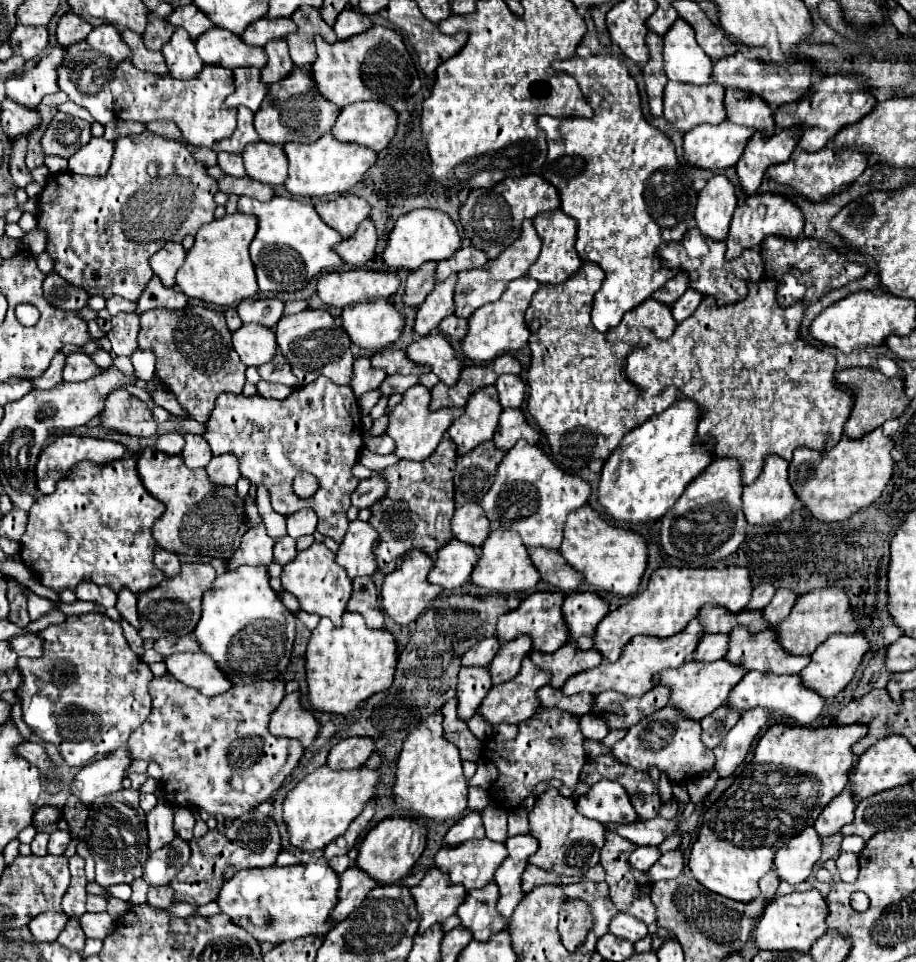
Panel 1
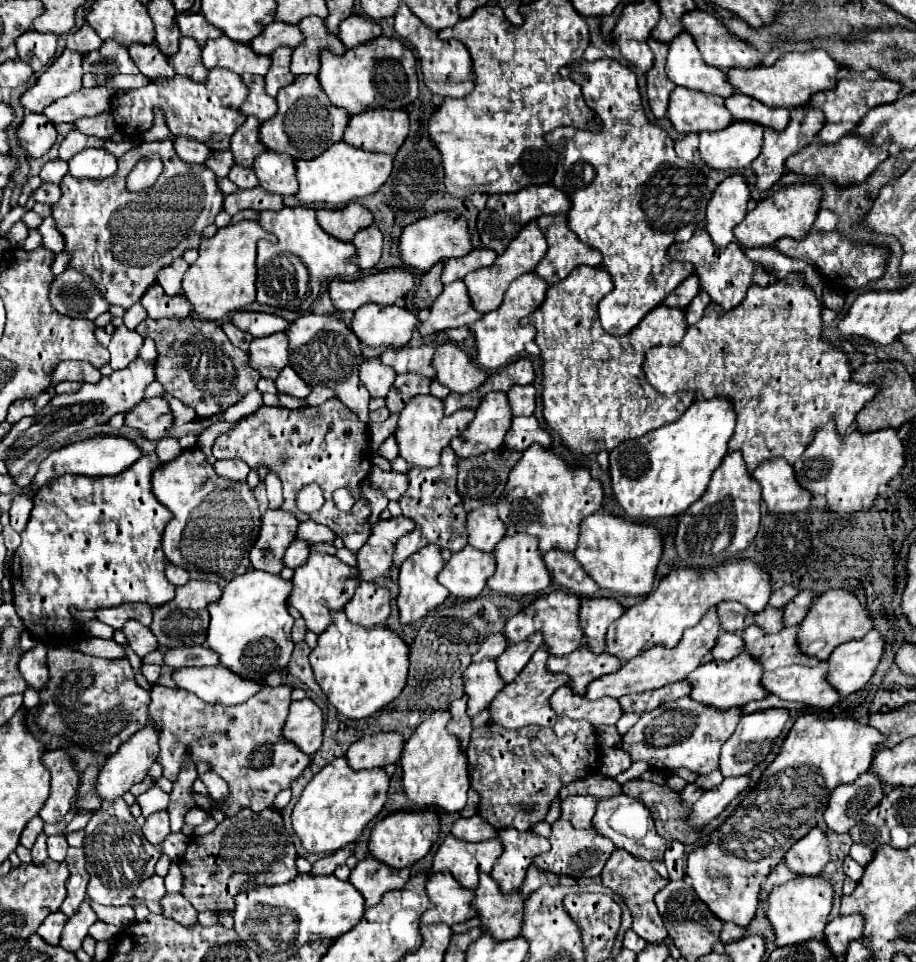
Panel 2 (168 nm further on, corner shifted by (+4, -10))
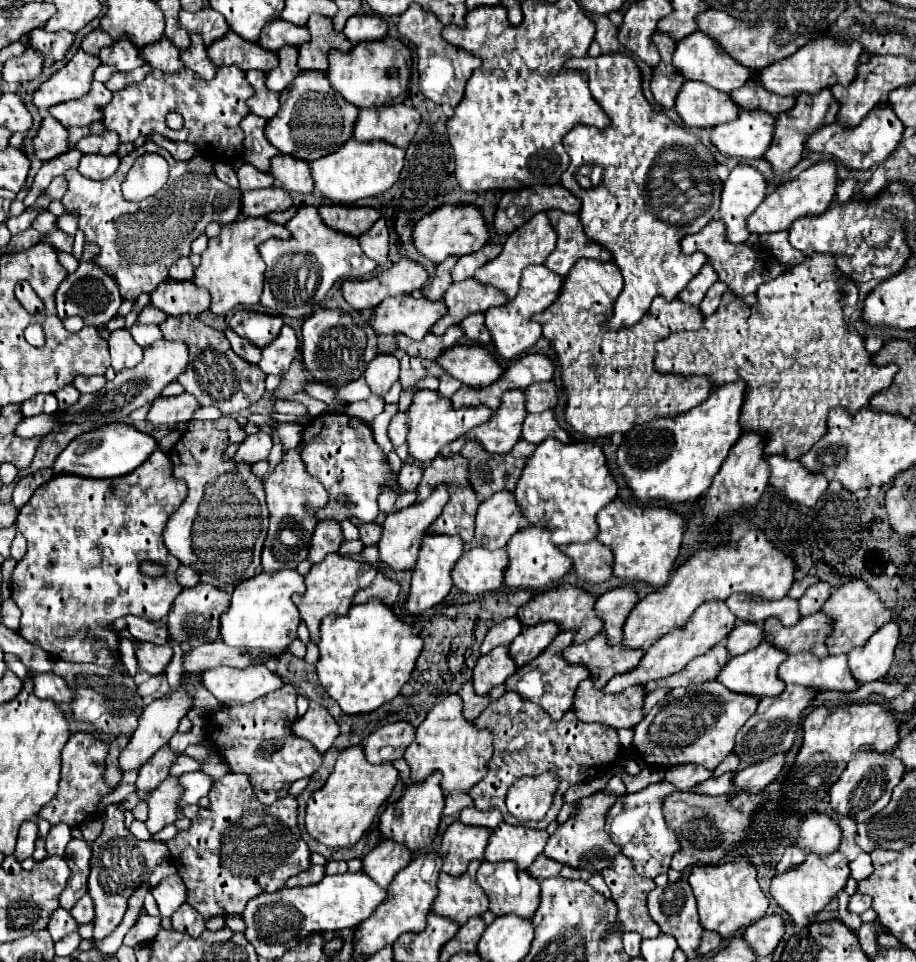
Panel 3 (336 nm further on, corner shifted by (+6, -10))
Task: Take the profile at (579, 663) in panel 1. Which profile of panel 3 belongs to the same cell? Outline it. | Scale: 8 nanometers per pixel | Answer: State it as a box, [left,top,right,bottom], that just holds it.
[564,635,644,687]

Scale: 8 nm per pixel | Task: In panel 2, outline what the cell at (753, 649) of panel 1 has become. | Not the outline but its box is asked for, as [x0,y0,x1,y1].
[742,625,818,671]

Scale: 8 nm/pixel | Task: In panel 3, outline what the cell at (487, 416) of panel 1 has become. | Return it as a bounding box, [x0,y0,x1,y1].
[444,391,524,455]

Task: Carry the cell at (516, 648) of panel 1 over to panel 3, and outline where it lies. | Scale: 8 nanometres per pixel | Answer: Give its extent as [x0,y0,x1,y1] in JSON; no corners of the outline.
[510,623,560,667]

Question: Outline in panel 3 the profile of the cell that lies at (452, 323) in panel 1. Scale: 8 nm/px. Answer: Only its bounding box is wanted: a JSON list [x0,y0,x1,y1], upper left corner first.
[460,315,490,345]

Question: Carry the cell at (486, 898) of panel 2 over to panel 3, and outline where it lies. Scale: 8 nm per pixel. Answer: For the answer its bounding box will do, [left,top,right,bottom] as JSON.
[476,861,540,919]

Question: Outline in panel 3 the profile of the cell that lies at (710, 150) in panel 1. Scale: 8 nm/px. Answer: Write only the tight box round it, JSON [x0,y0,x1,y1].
[710,113,774,159]

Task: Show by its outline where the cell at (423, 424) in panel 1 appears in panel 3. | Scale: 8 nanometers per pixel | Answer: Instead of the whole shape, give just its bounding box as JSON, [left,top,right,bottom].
[406,389,492,463]

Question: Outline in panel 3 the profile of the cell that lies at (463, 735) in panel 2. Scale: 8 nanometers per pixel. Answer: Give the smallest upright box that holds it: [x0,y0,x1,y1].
[458,683,488,721]

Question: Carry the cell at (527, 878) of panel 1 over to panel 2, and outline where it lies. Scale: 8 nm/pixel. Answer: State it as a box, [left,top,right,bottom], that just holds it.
[522,865,562,897]

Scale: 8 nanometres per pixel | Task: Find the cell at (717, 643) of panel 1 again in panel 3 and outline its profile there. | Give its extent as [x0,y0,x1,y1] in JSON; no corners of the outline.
[726,623,760,655]

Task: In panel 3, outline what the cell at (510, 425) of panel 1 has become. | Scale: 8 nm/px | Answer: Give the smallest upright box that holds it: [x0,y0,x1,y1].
[522,411,568,445]

